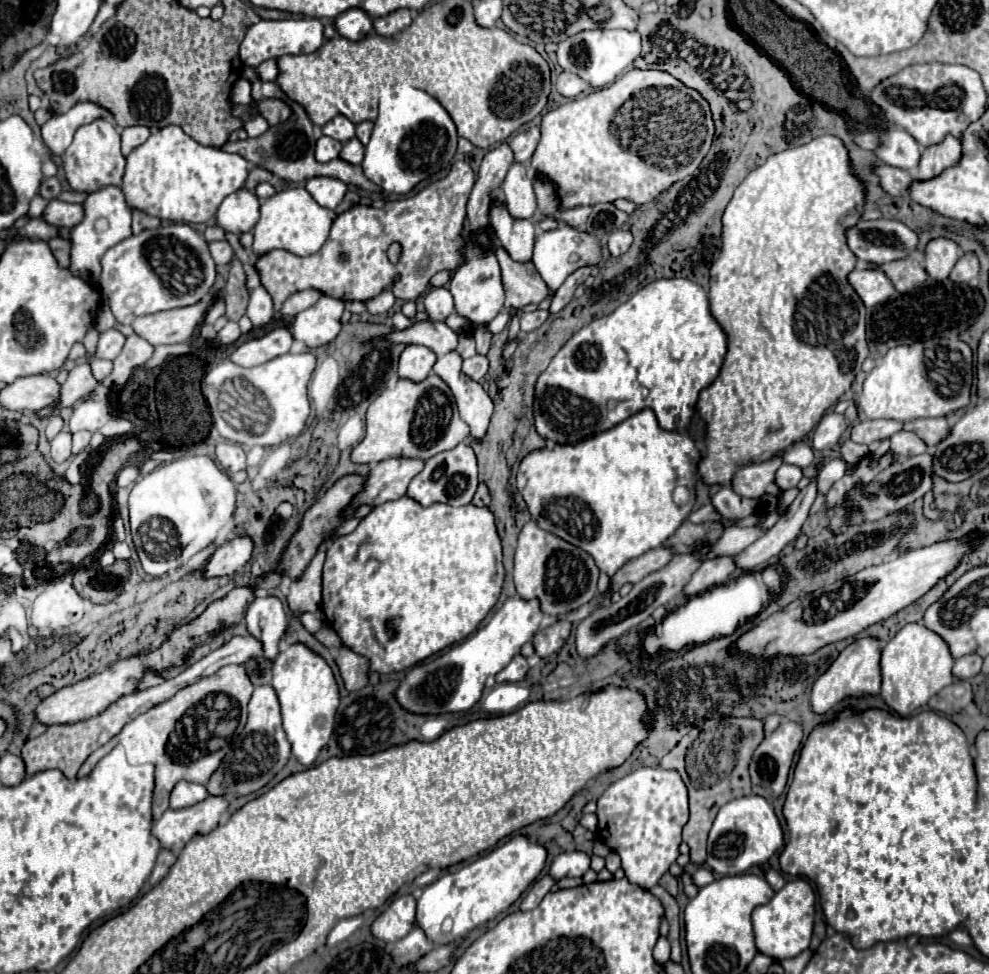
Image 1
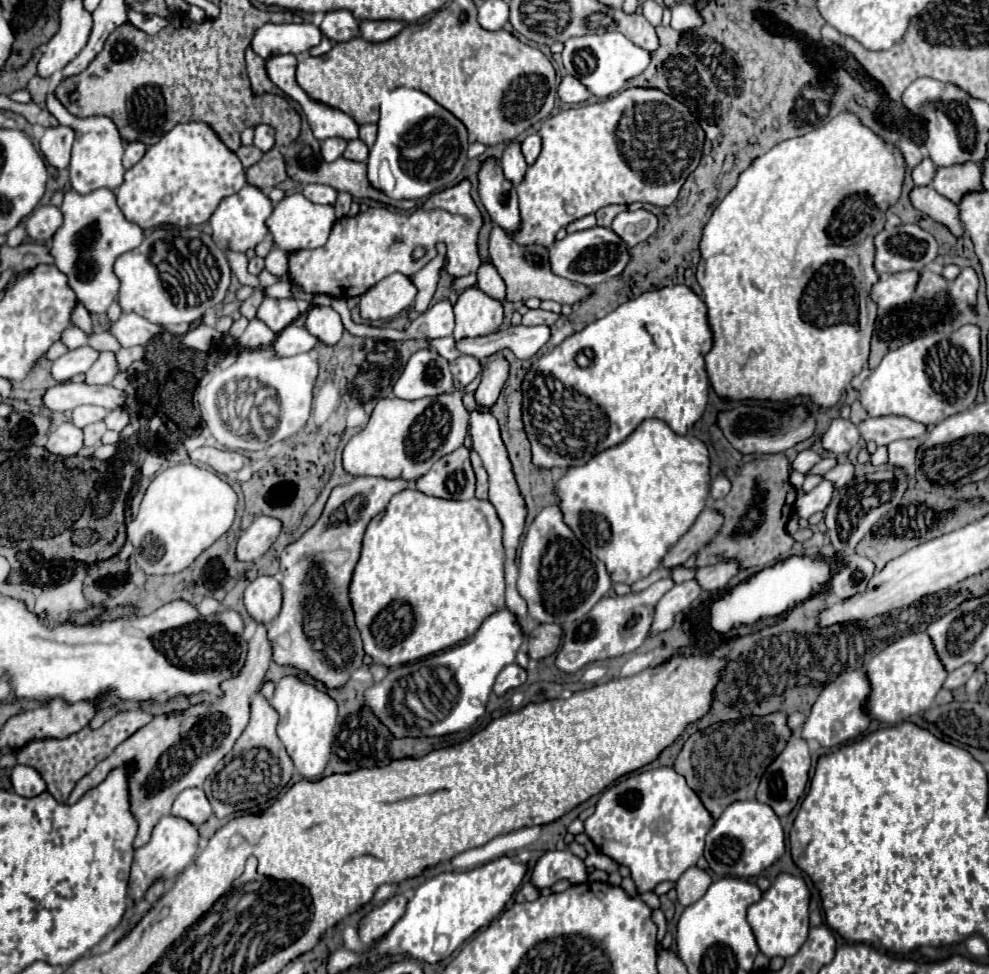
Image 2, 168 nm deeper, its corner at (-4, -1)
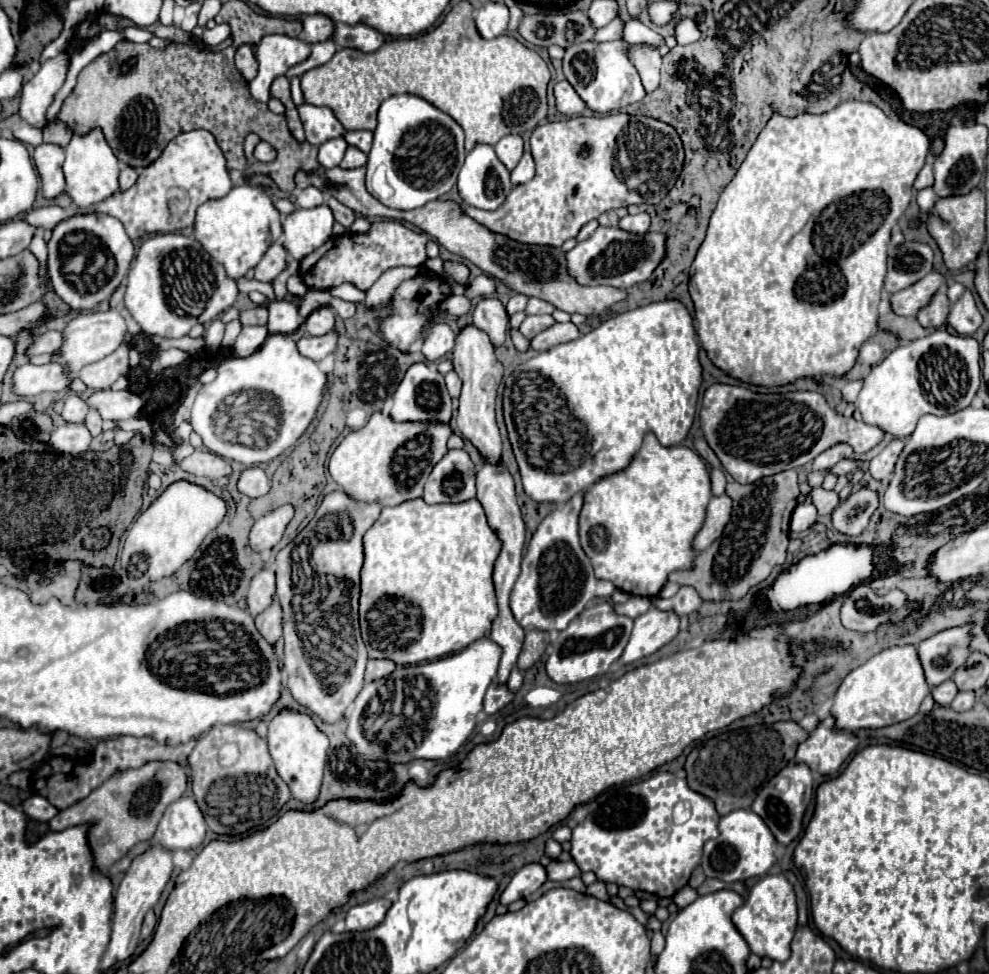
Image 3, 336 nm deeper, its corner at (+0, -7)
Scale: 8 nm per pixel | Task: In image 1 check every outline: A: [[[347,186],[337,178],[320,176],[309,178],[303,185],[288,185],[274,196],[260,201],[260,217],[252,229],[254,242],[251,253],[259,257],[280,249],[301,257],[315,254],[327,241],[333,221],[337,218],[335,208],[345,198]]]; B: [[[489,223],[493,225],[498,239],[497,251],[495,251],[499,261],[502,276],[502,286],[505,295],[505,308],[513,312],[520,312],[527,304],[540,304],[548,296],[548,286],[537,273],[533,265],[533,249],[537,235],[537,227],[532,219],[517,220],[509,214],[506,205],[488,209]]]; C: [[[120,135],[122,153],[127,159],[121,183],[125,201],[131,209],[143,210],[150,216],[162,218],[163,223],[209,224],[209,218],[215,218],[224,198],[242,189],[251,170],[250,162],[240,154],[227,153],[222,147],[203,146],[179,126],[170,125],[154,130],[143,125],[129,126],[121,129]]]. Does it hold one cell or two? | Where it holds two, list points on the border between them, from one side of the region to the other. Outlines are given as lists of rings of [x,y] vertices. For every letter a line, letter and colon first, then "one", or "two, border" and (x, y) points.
A: two, border (302, 186), (317, 202), (334, 211)
B: two, border (500, 244), (506, 253), (516, 261), (531, 261)
C: two, border (153, 130), (142, 143), (125, 156)

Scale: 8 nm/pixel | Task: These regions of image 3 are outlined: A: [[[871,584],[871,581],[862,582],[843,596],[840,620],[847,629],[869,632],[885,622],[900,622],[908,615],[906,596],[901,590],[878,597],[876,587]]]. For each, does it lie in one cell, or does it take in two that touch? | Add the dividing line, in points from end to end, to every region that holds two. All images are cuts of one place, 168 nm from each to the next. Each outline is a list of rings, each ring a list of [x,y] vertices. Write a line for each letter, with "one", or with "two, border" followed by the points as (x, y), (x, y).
A: one

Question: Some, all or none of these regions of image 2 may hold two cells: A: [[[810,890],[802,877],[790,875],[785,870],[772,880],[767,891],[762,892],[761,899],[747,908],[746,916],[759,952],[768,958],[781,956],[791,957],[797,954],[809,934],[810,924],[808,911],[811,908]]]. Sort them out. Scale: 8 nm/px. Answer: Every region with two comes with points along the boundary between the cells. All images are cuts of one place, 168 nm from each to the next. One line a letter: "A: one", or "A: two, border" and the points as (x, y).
A: one

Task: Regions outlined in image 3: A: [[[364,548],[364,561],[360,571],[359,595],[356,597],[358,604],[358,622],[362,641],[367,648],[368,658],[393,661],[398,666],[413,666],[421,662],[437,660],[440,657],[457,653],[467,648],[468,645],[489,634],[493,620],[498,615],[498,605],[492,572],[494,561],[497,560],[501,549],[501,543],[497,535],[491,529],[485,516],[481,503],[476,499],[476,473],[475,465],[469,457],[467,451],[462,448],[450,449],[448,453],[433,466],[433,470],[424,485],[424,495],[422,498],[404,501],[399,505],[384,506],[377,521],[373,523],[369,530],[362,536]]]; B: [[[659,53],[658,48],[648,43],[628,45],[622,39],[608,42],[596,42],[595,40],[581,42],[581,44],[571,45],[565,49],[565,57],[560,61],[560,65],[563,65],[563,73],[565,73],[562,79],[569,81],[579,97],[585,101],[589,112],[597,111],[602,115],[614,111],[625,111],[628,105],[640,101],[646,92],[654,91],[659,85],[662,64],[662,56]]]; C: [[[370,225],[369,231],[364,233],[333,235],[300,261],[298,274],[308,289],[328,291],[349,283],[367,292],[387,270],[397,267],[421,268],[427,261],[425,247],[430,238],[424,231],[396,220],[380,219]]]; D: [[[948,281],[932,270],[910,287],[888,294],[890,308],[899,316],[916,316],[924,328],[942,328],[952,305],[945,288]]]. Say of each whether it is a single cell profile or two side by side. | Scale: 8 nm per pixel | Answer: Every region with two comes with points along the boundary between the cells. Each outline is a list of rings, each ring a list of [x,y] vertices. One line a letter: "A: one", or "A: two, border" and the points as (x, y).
A: two, border (421, 498), (430, 503), (461, 502), (468, 498), (475, 498)
B: two, border (629, 45), (630, 61), (636, 68), (640, 83), (646, 91)
C: one
D: two, border (944, 287), (942, 286), (916, 315)

